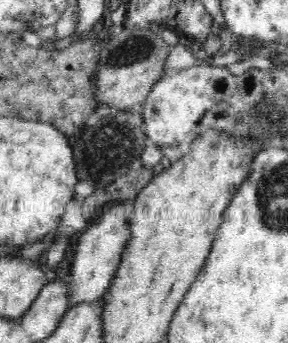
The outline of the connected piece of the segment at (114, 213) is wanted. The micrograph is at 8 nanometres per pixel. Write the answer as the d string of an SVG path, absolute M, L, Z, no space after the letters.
M130 202L109 203L103 209L103 213L99 215L97 223L91 225L89 229L84 229L81 233L71 264L71 283L69 283L71 305L85 300L94 300L109 291L109 287L116 279L117 271L120 269L123 253L127 251L127 245L131 241L130 209Z

